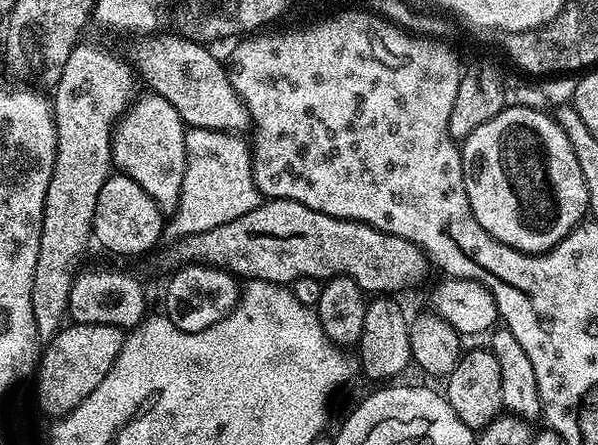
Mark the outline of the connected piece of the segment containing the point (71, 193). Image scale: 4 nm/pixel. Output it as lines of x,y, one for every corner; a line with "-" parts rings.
76,45
69,53
69,61
65,61
65,65
61,69
61,77
53,85
55,91
55,99
53,98
53,118
55,121
55,136
57,137
57,149
55,150
55,164
53,165
53,173
49,181
49,189
45,193
45,205
43,206
43,224
41,225
41,249
37,253
37,269
33,273
33,315
35,323
39,326
39,334
43,337
50,337
64,326
65,316
67,315
67,306
69,305
69,293
71,286
76,277
79,263
79,254
87,247
87,239
92,238
91,222
95,216
97,209
97,197
101,194
101,185
105,185
105,181
113,173
113,164
111,162
111,132
120,115
127,109
129,102
132,100
131,95
131,75
133,79
133,71
130,66
122,58
118,59
115,55
110,55
107,51
102,51
99,47
83,47
84,45

